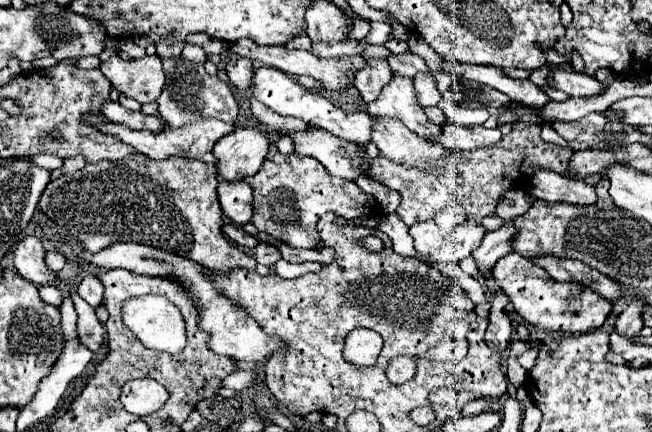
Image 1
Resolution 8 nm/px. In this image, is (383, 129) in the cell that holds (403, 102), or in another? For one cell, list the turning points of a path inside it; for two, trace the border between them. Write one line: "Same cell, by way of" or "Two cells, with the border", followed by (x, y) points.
Two cells, with the border (373, 115), (397, 118), (397, 121), (403, 122), (403, 125), (406, 125), (414, 134), (428, 139)

